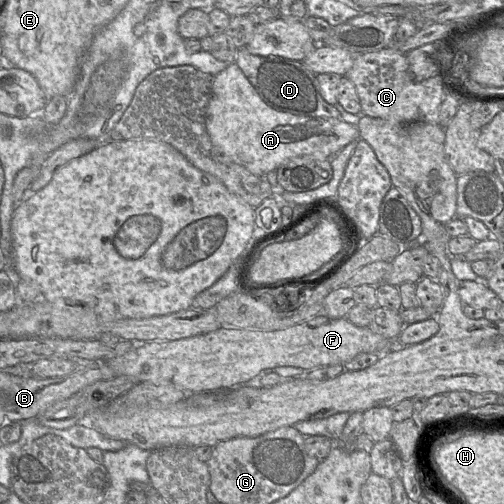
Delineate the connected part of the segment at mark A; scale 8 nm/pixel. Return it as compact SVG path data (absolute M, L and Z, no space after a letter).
M230 63L214 77L207 109L206 129L214 148L221 155L257 176L265 176L268 172L277 170L284 162L296 157L310 156L318 160L326 160L338 154L350 142L360 139L358 128L343 119L297 116L273 109L259 96L235 63Z

